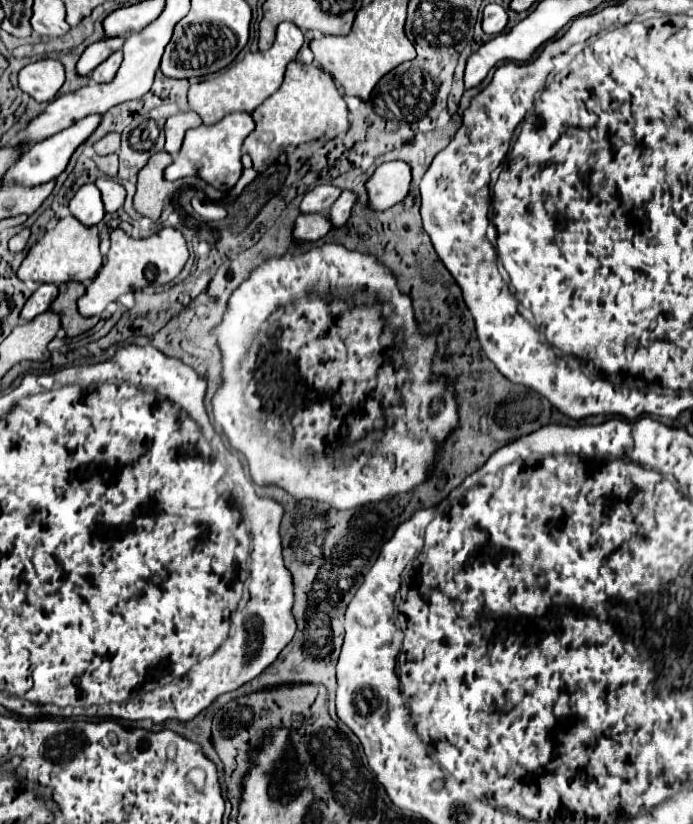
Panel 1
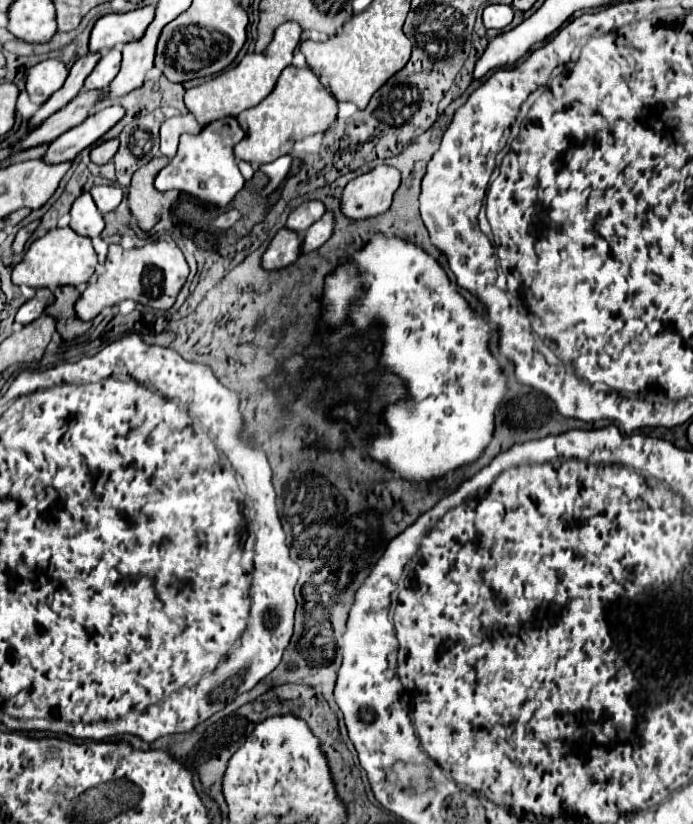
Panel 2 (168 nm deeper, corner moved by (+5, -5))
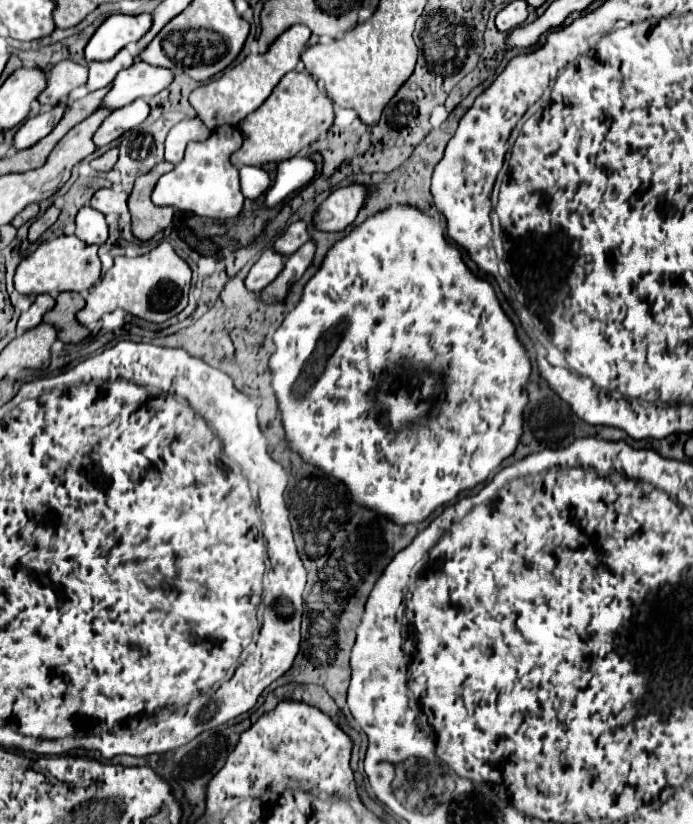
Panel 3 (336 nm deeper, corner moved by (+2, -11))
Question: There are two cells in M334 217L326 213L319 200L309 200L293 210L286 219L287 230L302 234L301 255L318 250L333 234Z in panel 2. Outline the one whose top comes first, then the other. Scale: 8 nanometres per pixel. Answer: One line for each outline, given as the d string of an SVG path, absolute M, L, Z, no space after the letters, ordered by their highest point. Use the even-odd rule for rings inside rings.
M311 199L299 205L298 208L296 207L289 214L288 219L286 219L285 228L292 230L294 233L304 234L325 213L324 204L319 200Z
M325 213L320 220L314 222L314 225L302 234L303 245L300 254L305 255L314 252L314 250L318 250L320 246L323 246L333 234L334 221L333 216Z

